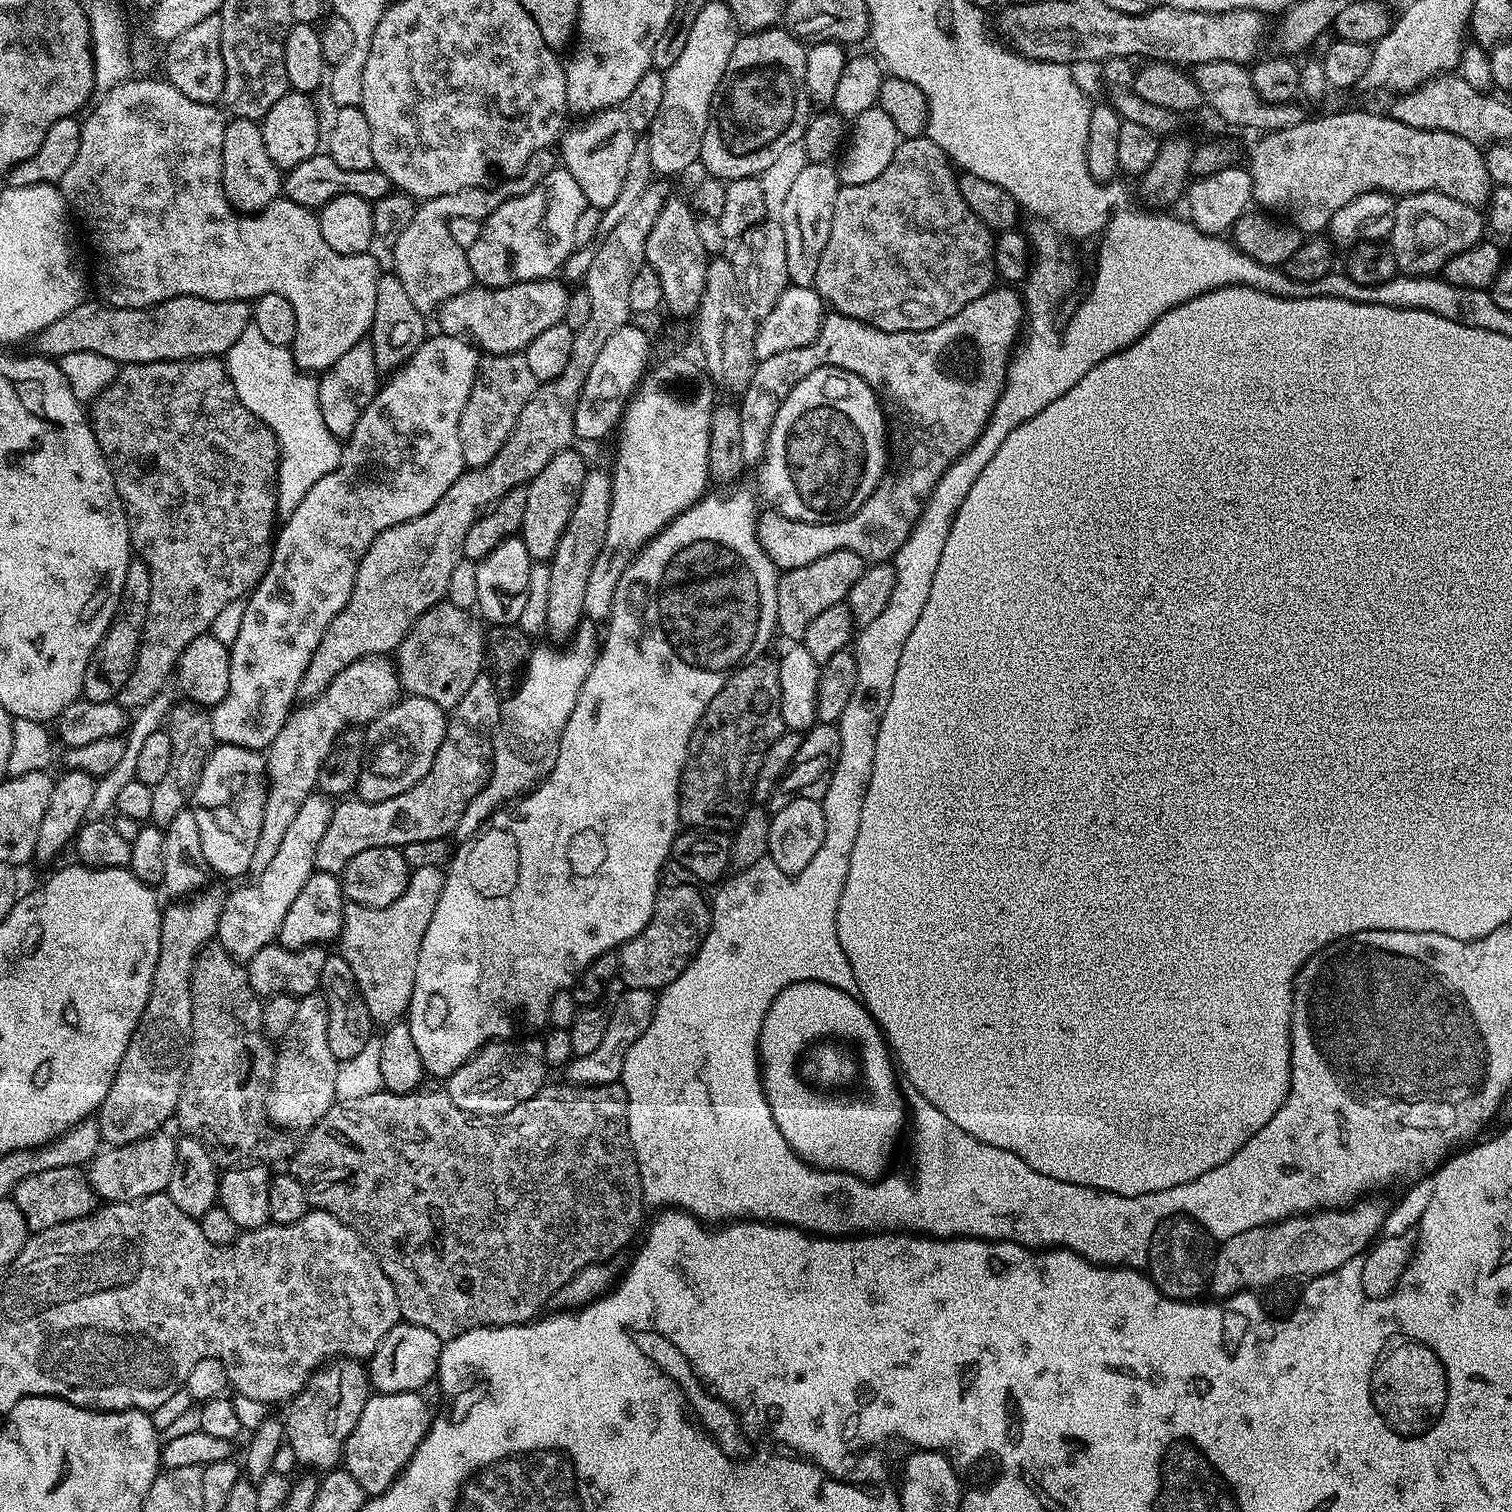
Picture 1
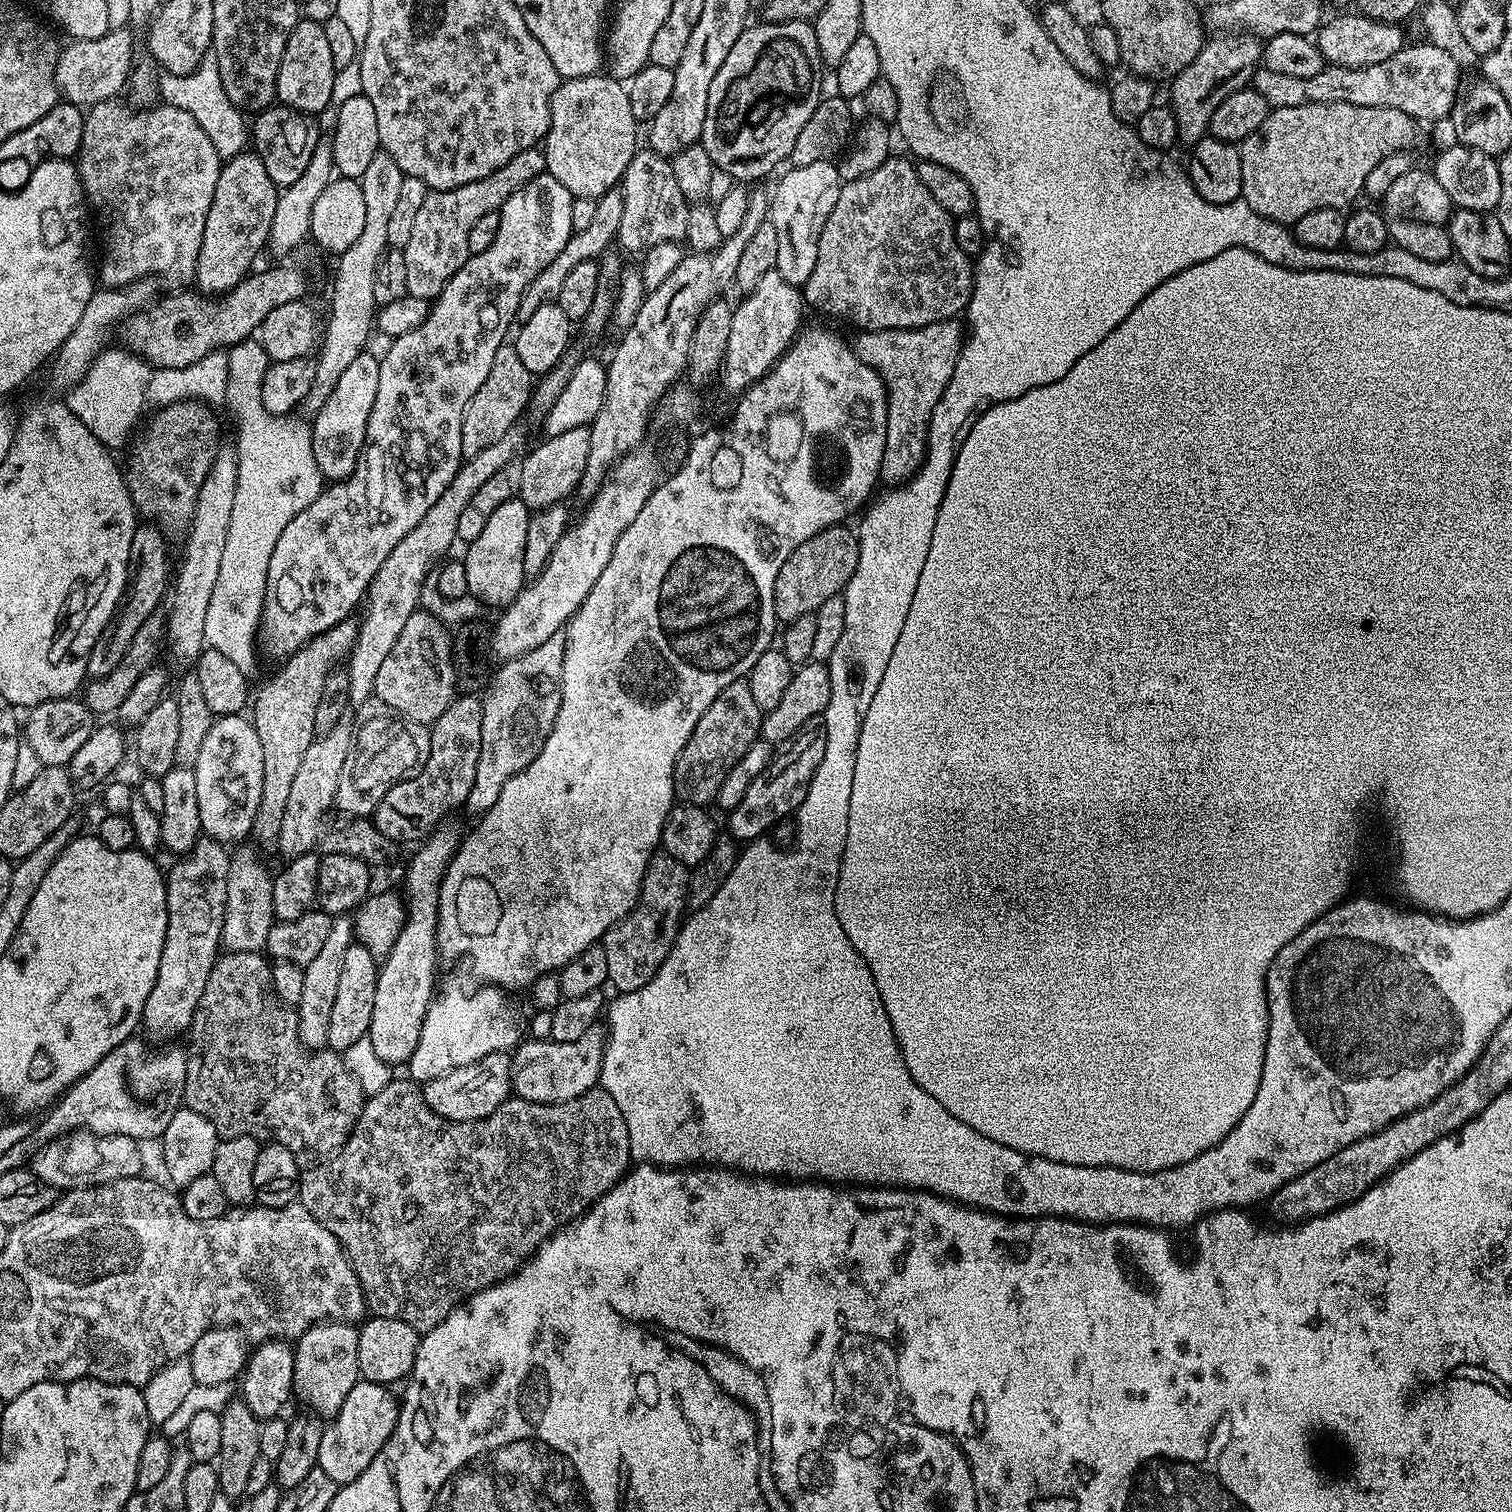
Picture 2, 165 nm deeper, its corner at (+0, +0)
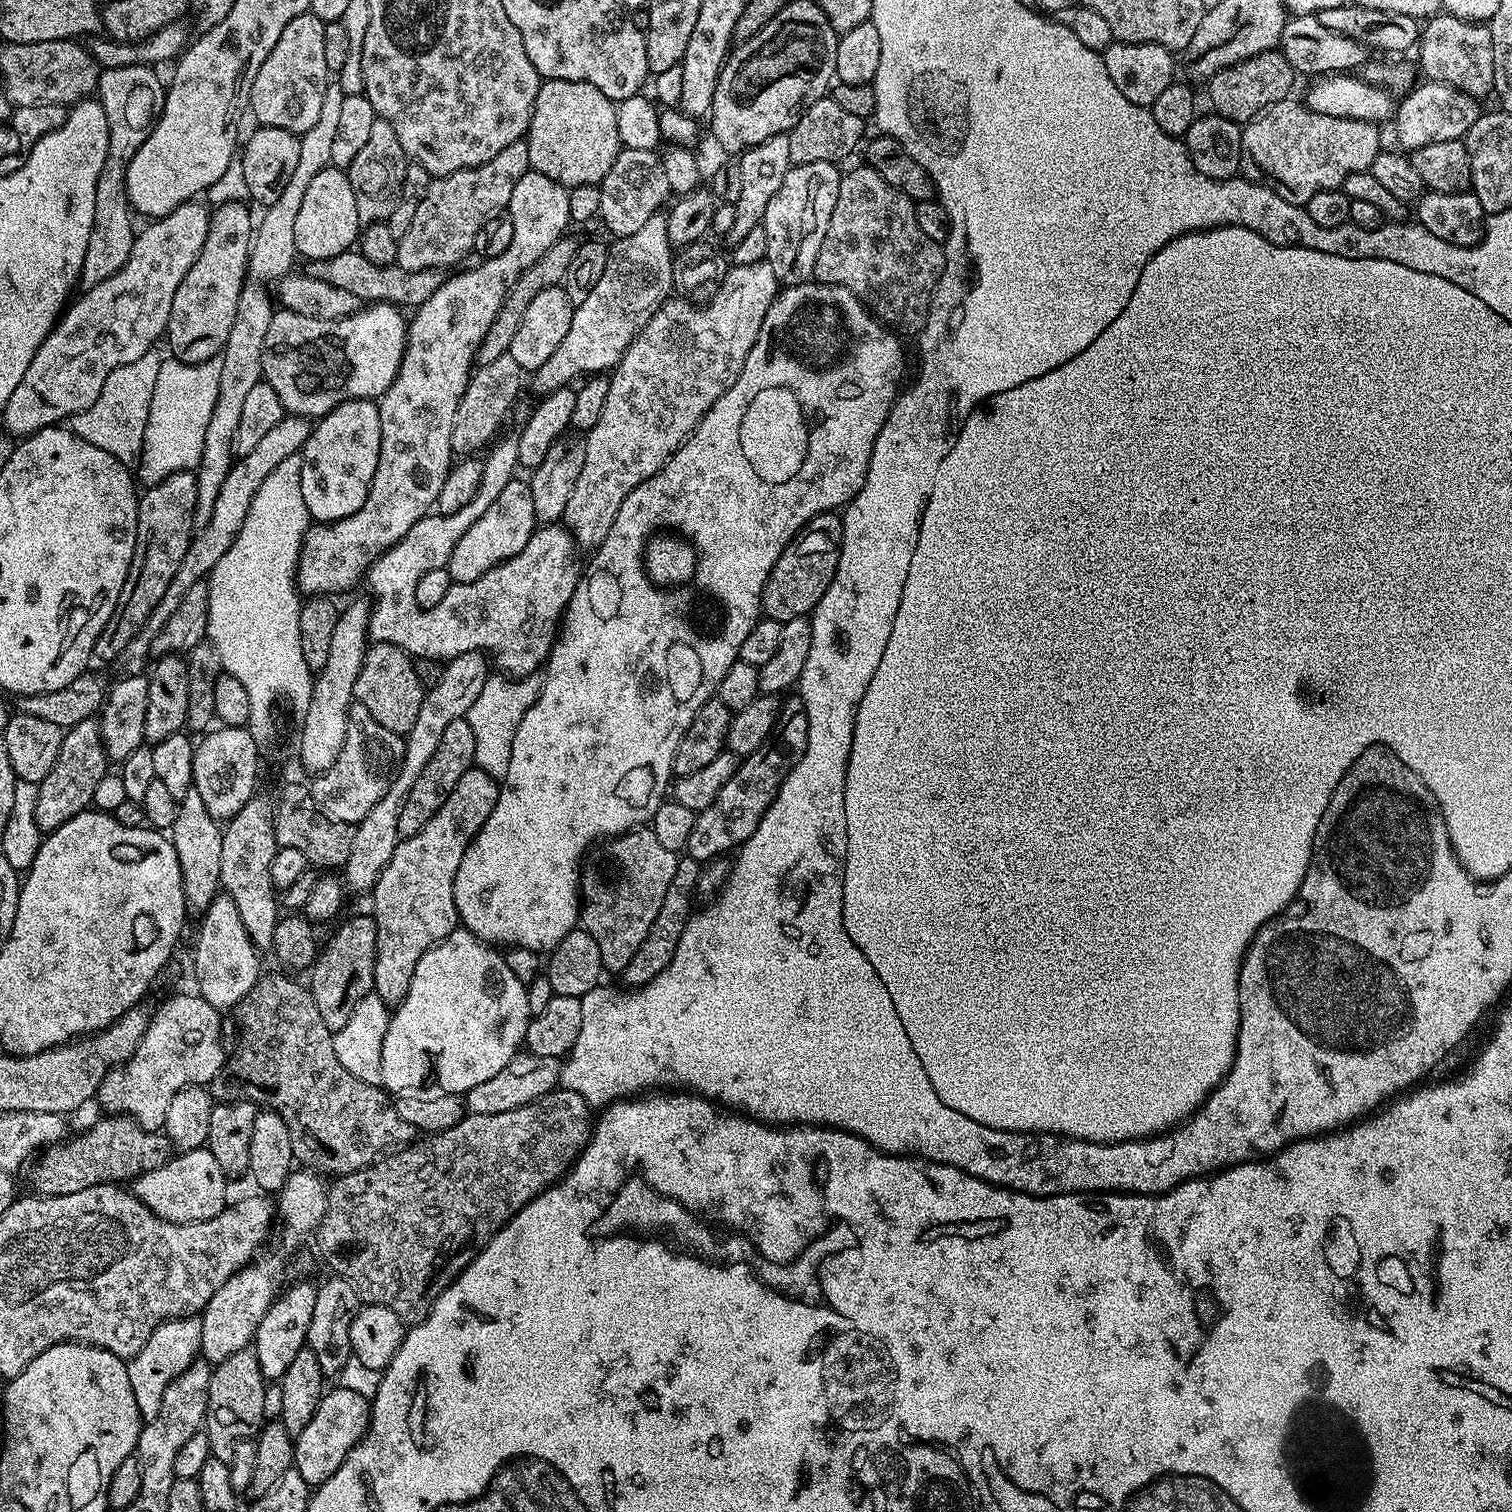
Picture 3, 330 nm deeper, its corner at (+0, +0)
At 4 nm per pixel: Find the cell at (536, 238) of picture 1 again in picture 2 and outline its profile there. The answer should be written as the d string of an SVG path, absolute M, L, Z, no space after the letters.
M547 174L534 178L526 182L526 186L514 190L514 194L506 198L506 202L499 210L498 235L494 238L493 244L487 250L482 250L482 254L469 255L468 260L458 270L458 274L454 274L454 278L446 282L439 296L431 301L426 322L410 330L410 334L395 337L389 343L392 345L389 346L388 353L379 357L378 395L374 397L374 410L370 410L370 422L366 422L366 440L364 449L360 452L360 461L356 463L356 468L348 479L329 483L324 491L318 494L318 498L314 498L314 502L310 502L310 506L302 510L302 514L294 514L294 518L286 522L286 530L282 530L282 538L278 538L278 546L274 546L274 554L270 554L270 570L266 578L266 598L258 633L258 644L263 651L265 648L272 656L287 658L318 634L330 630L330 626L349 619L353 615L352 611L355 608L357 611L361 607L374 574L378 574L378 566L382 566L382 562L390 558L390 550L394 550L394 546L398 546L398 542L402 542L402 538L406 538L406 534L410 534L410 530L414 530L414 526L422 522L426 510L430 510L430 506L438 502L442 490L450 486L450 478L454 478L454 474L462 463L462 414L470 398L478 394L478 386L486 382L486 374L490 374L490 365L494 363L494 354L509 339L510 329L517 323L518 302L522 302L522 294L526 286L530 286L530 282L534 282L537 274L546 270L546 266L550 266L550 262L554 262L554 258L562 254L566 242L571 238L573 231L570 226L570 206L573 199L570 190L566 190L566 186L558 182L558 178Z

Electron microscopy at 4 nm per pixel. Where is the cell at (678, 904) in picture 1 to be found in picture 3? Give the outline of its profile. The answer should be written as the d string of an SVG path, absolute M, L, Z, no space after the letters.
M648 826L633 828L631 832L622 832L618 836L605 839L587 853L580 874L581 897L584 901L581 905L580 924L597 943L607 973L622 974L644 942L654 920L662 910L666 890L674 879L677 859L677 853L666 850L666 846L658 842L658 838Z

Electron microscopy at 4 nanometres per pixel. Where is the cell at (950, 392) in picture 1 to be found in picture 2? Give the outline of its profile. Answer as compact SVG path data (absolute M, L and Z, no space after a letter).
M953 318L921 328L861 331L857 336L860 337L854 340L856 357L880 375L888 392L886 446L880 463L880 480L888 486L900 486L911 480L924 463L928 423L954 374L966 332L961 321Z

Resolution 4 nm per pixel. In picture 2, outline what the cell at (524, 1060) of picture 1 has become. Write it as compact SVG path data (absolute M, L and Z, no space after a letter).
M509 1053L486 1054L470 1066L462 1066L427 1081L422 1088L426 1106L447 1120L466 1122L467 1120L484 1120L494 1110L504 1105L505 1100L513 1095L512 1057Z

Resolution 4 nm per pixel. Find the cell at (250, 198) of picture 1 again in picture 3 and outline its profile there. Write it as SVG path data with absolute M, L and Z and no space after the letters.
M247 203L221 204L211 213L209 236L201 253L185 278L178 285L171 303L170 318L166 333L166 341L172 347L171 355L182 363L206 363L219 357L226 346L226 338L230 338L230 326L234 326L234 314L238 314L238 298L242 294L248 275L248 259L252 253L252 237L254 235L254 216L248 213Z

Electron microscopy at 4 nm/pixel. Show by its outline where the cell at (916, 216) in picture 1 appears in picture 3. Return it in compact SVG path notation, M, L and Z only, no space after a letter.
M873 168L845 171L812 271L821 284L846 286L881 324L900 334L916 334L926 326L932 295L944 269L943 247L922 234L914 218L915 209L911 198L894 190Z

